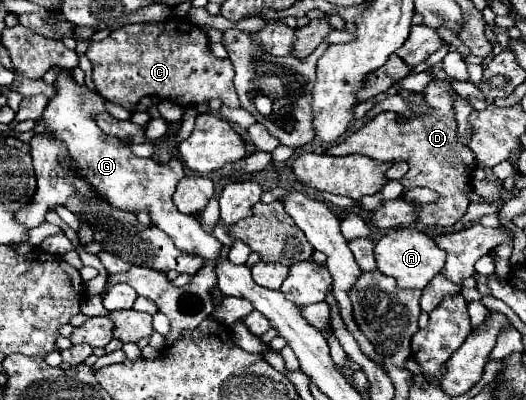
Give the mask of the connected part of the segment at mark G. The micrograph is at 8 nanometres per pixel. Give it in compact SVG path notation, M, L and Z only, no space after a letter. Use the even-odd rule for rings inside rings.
M68 72L58 74L56 96L46 104L42 122L36 124L38 132L52 132L52 136L60 142L66 142L74 164L78 166L78 174L94 186L94 190L108 200L110 206L122 210L142 210L148 208L152 222L166 230L166 234L174 240L174 244L190 254L198 254L204 260L218 258L222 244L206 234L200 228L200 222L194 216L186 216L178 212L172 202L172 194L176 184L184 178L184 166L180 158L172 158L166 164L158 164L152 158L136 158L128 146L124 146L116 136L106 136L92 120L92 114L104 112L104 98L98 98L88 86L78 86Z

